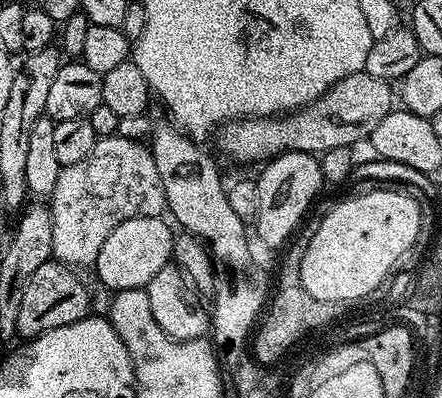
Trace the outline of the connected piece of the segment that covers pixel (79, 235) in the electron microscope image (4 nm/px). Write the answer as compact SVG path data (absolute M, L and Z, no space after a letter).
M121 135L103 137L96 141L90 156L80 159L78 163L59 168L56 187L48 194L52 223L52 257L58 264L67 267L94 267L105 239L125 220L163 216L166 192L162 186L160 171L156 171L156 163L149 148L140 142L141 140Z

